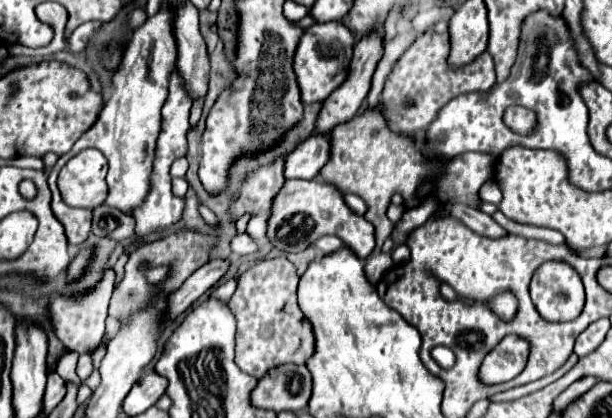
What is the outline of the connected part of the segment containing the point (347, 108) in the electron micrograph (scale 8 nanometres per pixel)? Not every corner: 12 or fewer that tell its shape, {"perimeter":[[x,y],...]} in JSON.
{"perimeter":[[380,33],[354,45],[346,81],[322,101],[314,135],[358,113],[382,57]]}

